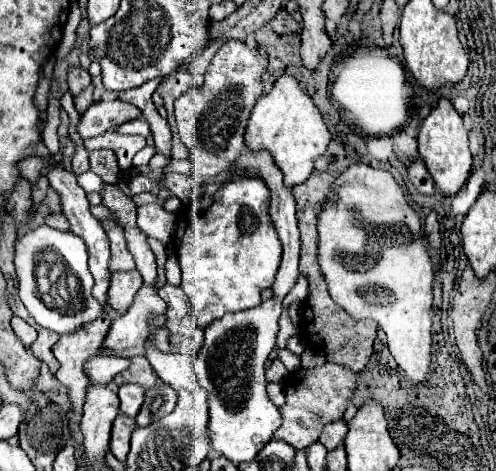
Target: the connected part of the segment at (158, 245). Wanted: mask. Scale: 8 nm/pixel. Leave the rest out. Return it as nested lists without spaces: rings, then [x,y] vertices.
[[[153,238],[147,239],[150,249],[152,249],[152,253],[154,253],[156,257],[157,263],[157,281],[156,281],[156,288],[159,289],[166,284],[166,277],[165,277],[165,265],[166,265],[166,247],[165,245]]]

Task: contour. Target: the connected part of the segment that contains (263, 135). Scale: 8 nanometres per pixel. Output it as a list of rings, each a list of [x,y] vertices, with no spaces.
[[[288,73],[280,75],[272,91],[256,101],[244,137],[250,149],[266,149],[272,153],[274,163],[282,169],[284,183],[288,187],[308,179],[314,169],[314,159],[324,155],[330,143],[330,131],[318,107],[314,105],[308,91],[300,85],[300,81]]]

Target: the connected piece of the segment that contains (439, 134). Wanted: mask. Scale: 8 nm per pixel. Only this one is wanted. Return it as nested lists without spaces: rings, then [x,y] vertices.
[[[440,97],[436,107],[432,107],[430,115],[422,121],[422,127],[418,133],[418,151],[436,187],[442,191],[442,195],[458,193],[458,189],[466,183],[470,175],[472,153],[470,153],[470,143],[468,143],[468,131],[462,123],[462,115],[454,109],[450,99]]]

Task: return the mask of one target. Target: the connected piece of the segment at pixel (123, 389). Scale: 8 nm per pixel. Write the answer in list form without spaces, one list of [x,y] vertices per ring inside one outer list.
[[[120,385],[120,411],[128,417],[136,417],[140,413],[140,405],[144,403],[144,387],[140,385]]]

